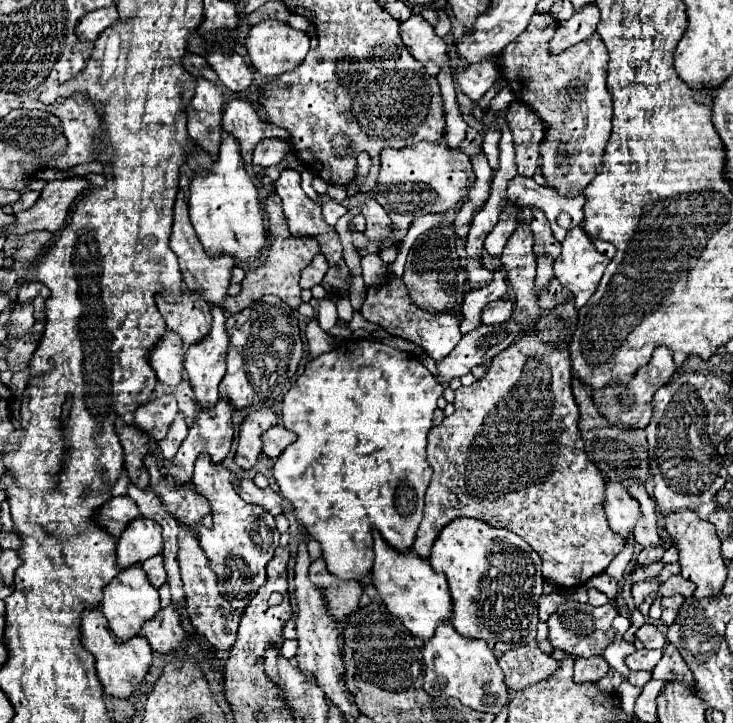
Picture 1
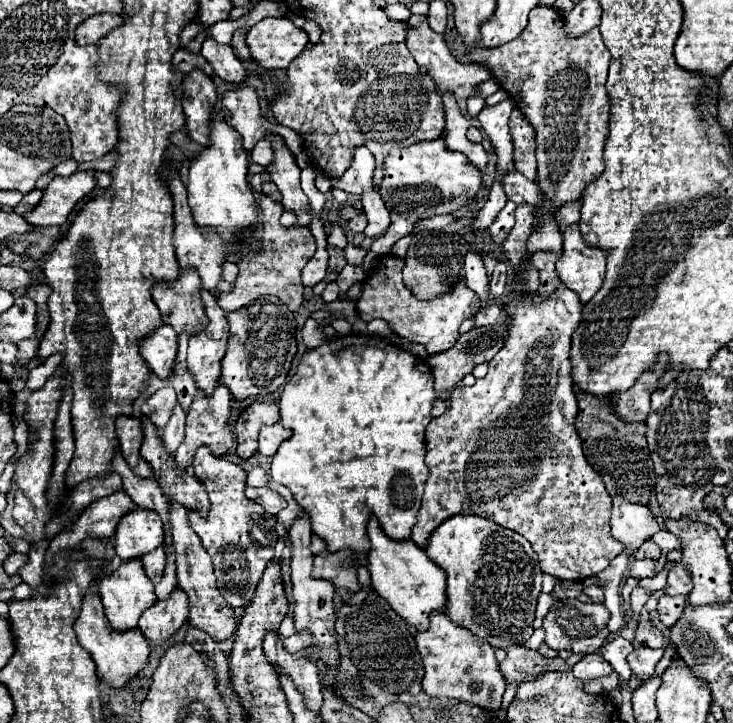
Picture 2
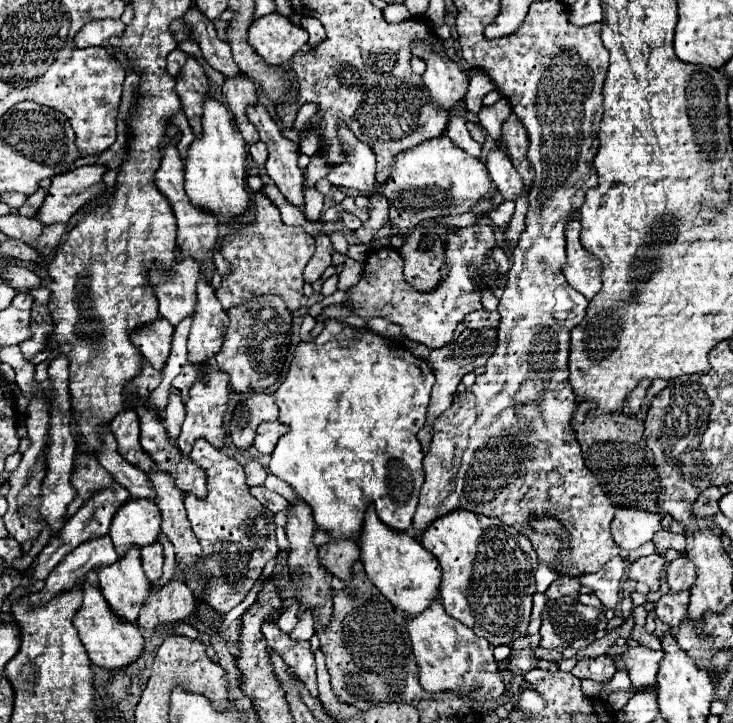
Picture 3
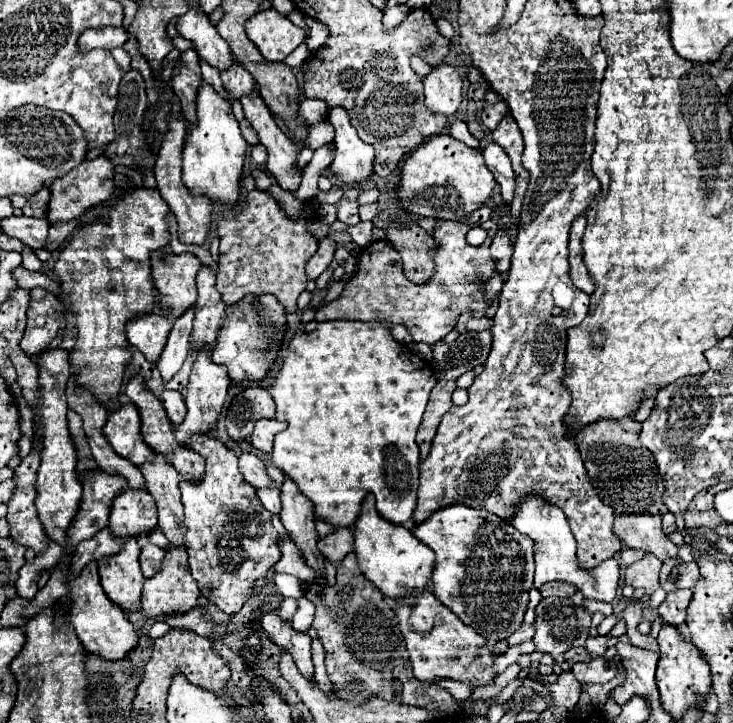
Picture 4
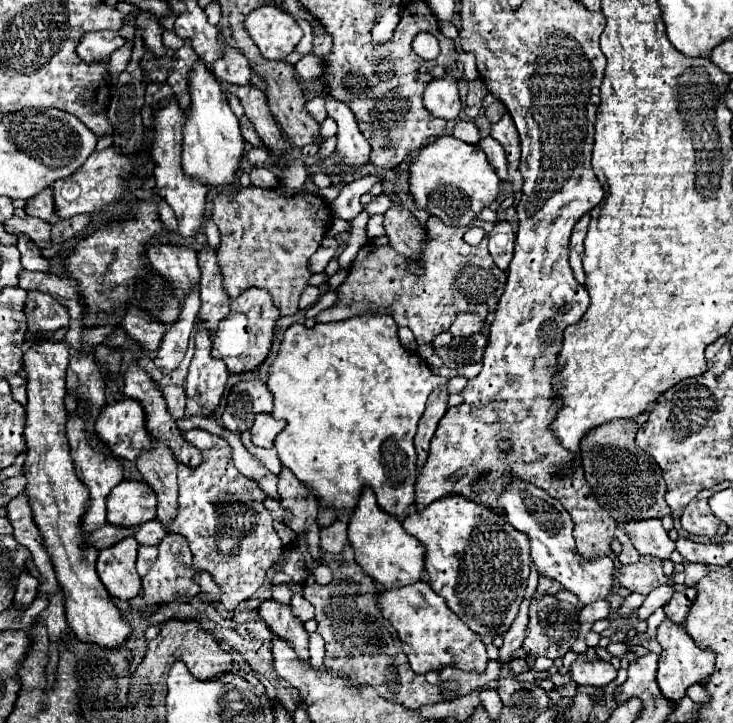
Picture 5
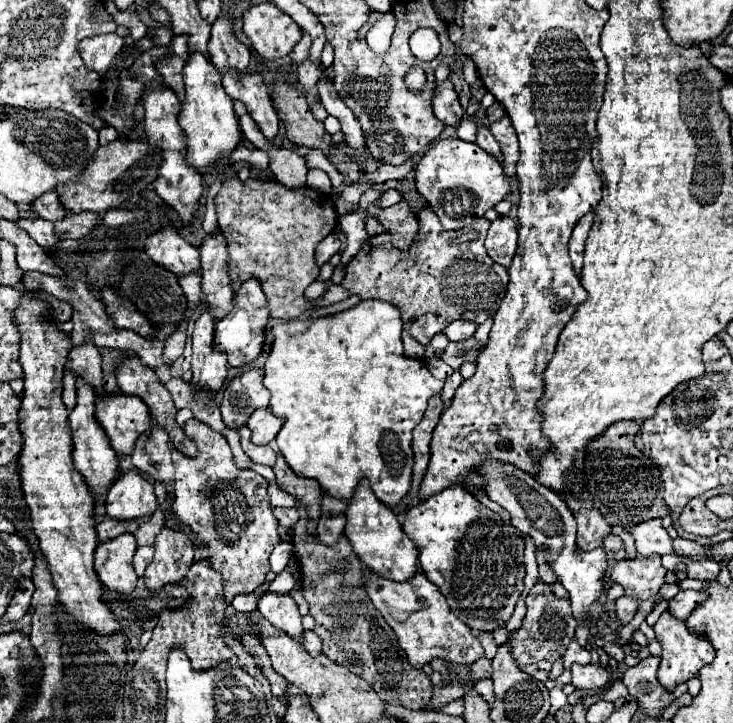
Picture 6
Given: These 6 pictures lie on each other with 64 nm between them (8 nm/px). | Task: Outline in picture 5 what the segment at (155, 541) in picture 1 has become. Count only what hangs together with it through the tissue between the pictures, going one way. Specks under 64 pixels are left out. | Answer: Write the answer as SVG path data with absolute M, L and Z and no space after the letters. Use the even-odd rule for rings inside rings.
M124 480L108 496L108 522L114 526L140 526L156 518L156 494L148 484Z

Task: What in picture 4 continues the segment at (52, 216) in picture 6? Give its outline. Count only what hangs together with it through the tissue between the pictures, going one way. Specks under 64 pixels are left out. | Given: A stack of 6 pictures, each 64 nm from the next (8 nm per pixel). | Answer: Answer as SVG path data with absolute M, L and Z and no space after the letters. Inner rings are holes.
M40 188L40 192L36 192L34 196L28 198L26 206L22 208L22 214L24 216L34 216L34 218L44 218L48 200L50 200L50 190L48 188Z

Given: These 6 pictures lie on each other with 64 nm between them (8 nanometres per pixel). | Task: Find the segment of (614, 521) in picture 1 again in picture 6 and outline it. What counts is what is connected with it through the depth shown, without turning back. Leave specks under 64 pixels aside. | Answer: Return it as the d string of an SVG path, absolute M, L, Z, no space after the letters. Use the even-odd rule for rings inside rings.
M656 518L640 522L640 524L632 526L628 532L636 540L636 550L642 556L650 556L650 554L666 556L666 554L674 552L672 550L672 538L662 528L662 522Z

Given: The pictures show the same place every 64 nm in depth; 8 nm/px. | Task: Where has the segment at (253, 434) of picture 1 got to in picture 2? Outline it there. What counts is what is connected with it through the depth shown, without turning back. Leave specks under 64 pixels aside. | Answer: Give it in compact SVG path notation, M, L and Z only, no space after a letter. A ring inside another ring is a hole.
M254 402L250 408L246 408L236 422L236 438L238 438L236 454L242 460L248 460L258 450L260 428L276 424L278 418L280 414L274 402Z

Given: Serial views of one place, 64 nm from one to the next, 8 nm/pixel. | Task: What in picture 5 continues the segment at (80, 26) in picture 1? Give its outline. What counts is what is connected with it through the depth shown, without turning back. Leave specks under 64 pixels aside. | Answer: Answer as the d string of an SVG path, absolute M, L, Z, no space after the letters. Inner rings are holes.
M100 30L100 32L88 32L82 36L76 52L84 62L92 60L106 60L114 50L124 46L124 38L120 32L112 30Z

